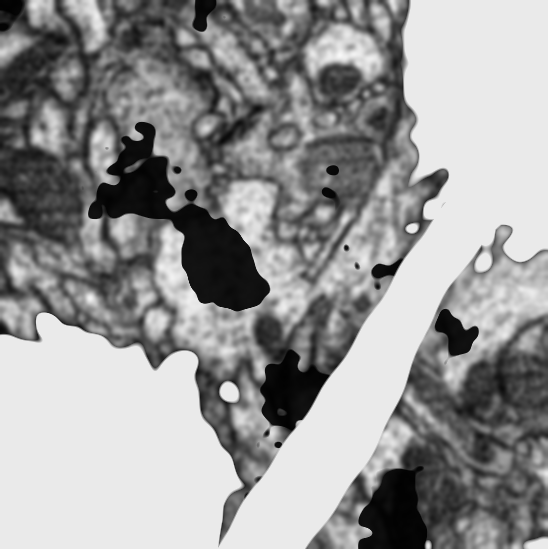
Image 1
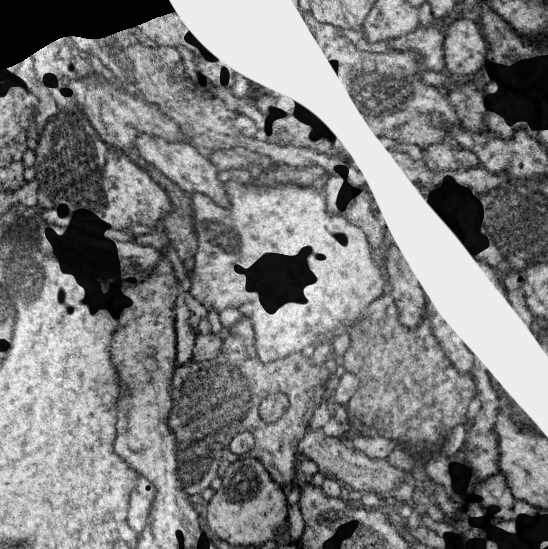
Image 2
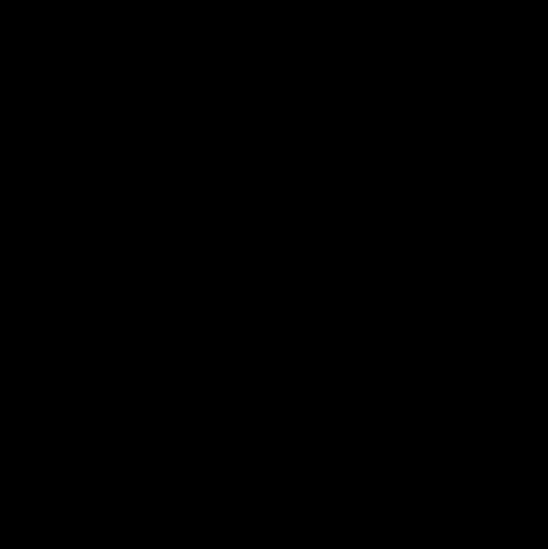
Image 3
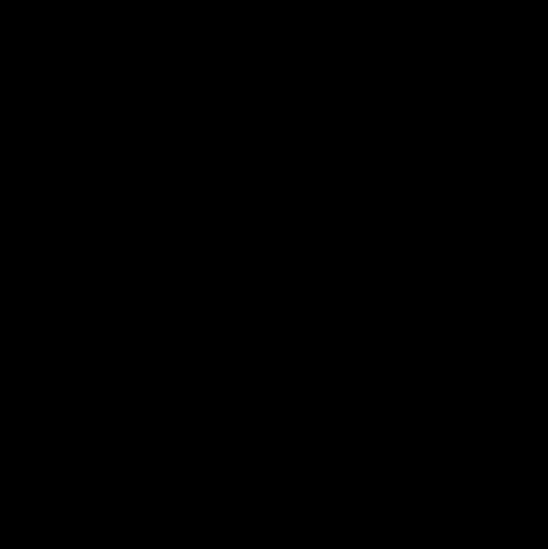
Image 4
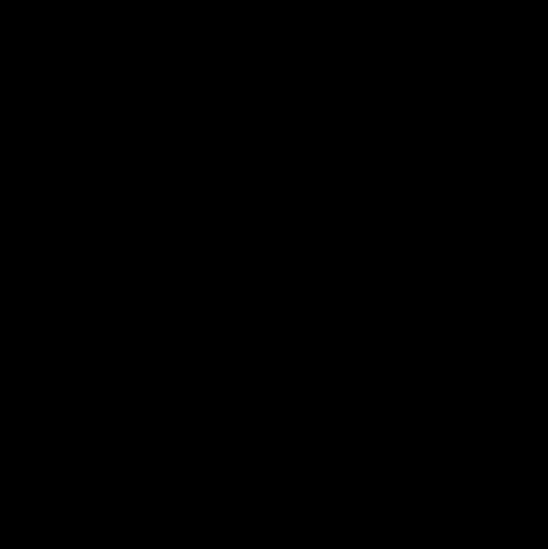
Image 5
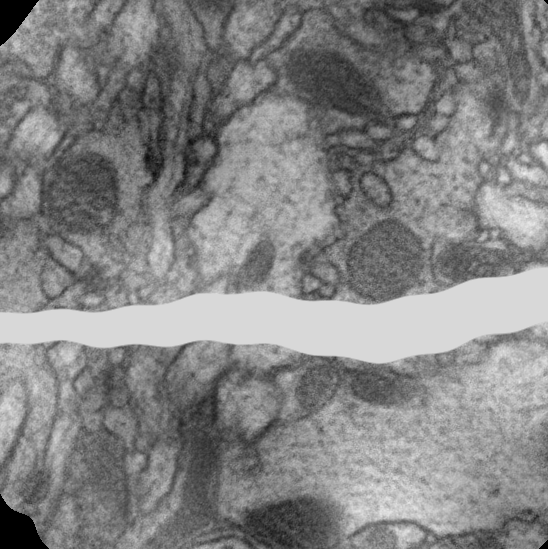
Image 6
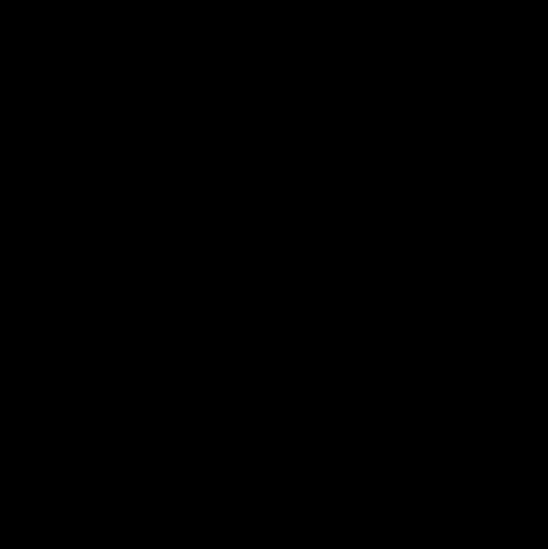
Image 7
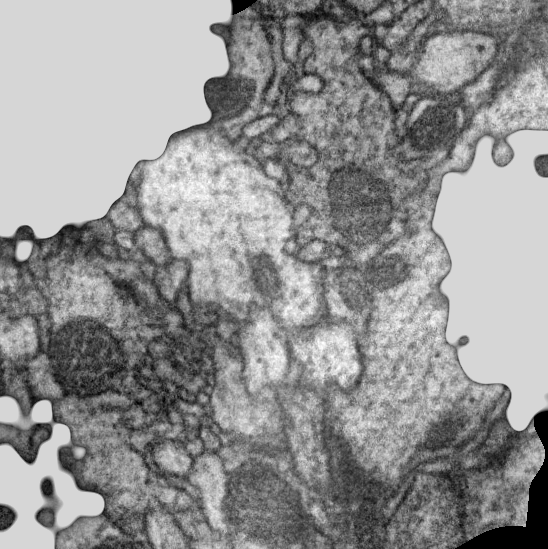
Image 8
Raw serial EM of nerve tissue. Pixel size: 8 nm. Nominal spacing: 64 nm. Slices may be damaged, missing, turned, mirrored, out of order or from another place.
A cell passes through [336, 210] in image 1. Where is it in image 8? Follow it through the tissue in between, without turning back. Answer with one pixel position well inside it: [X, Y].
[316, 250]

